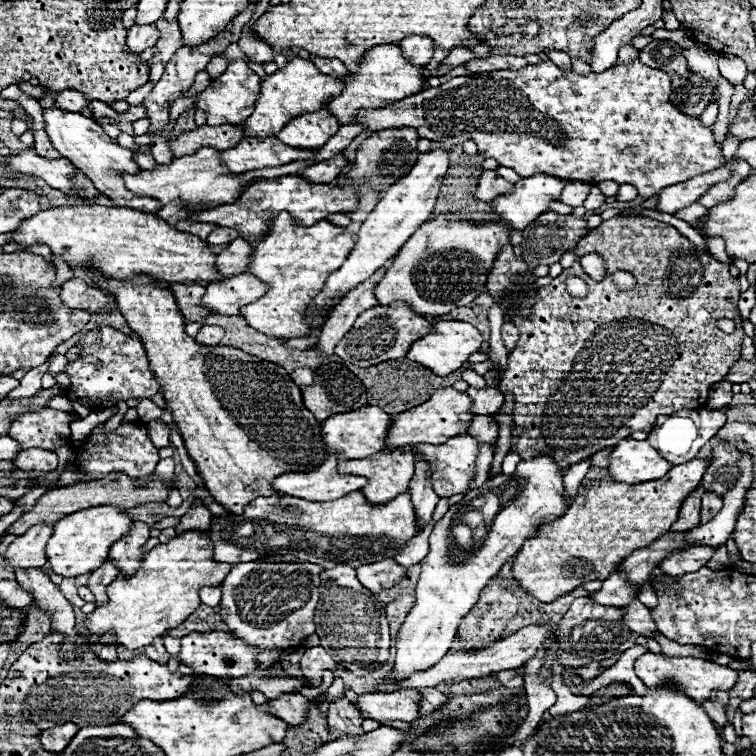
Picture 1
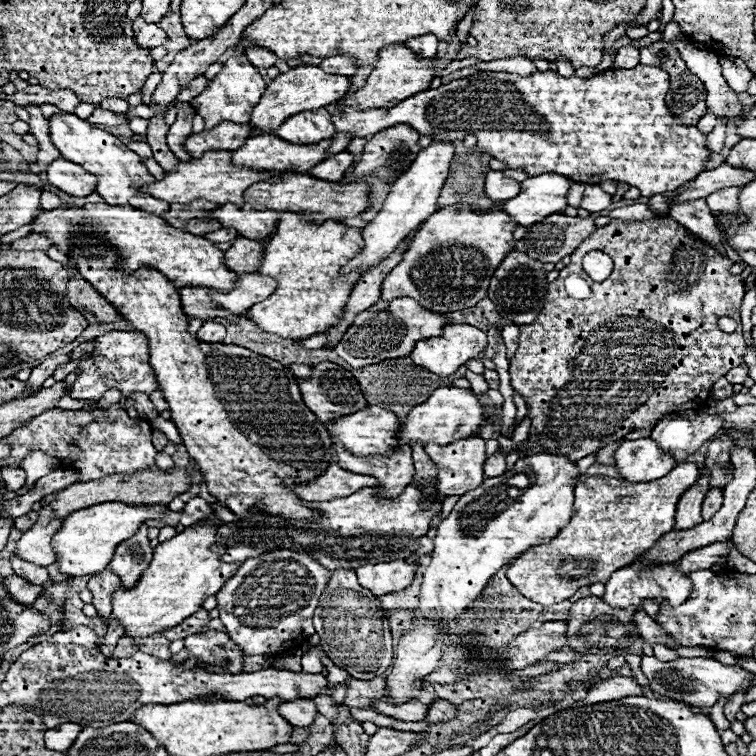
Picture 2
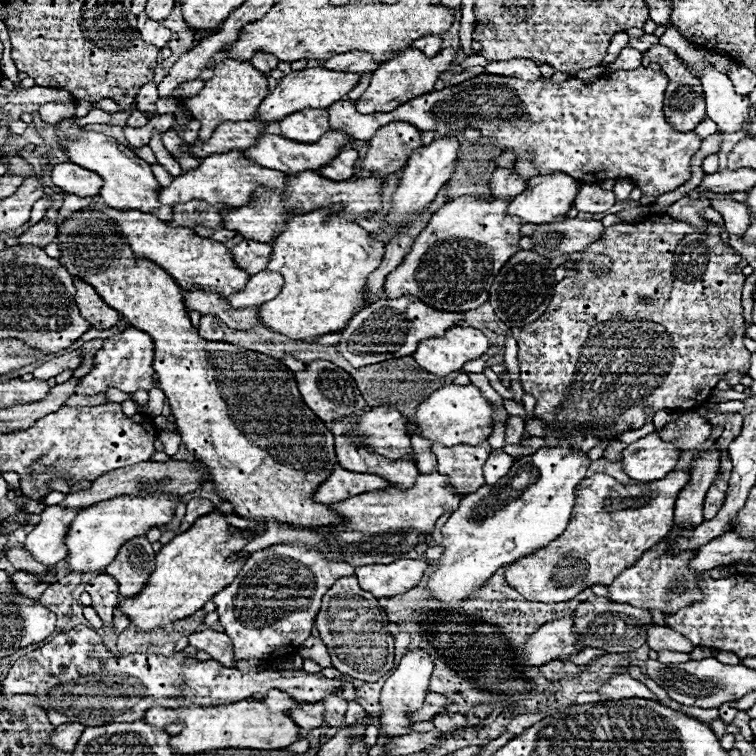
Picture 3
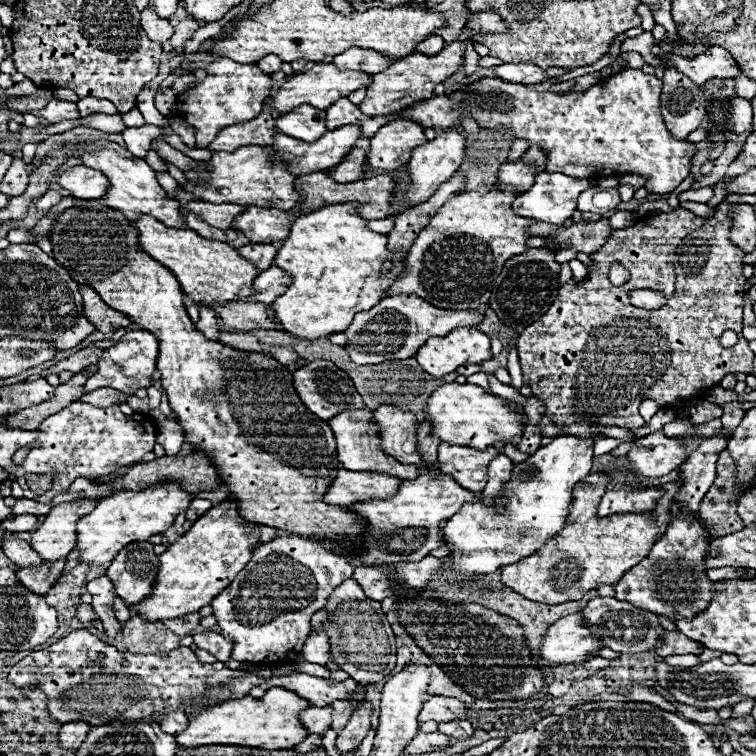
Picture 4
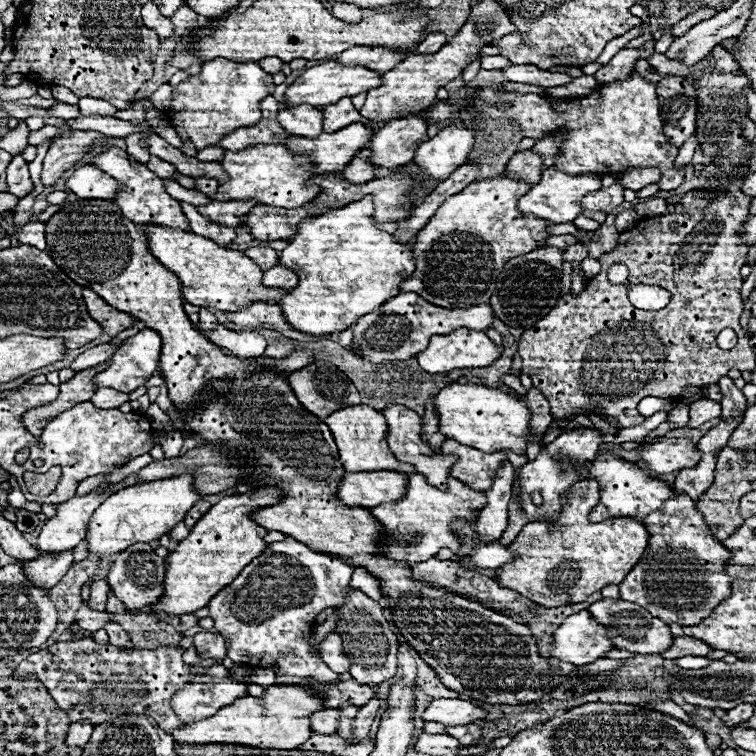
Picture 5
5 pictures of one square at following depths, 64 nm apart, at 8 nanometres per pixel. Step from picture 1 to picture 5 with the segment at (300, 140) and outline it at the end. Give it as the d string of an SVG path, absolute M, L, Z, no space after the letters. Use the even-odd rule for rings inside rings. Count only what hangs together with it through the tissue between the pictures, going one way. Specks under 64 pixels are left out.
M286 106L278 110L278 122L292 136L316 138L322 134L322 112L314 106Z

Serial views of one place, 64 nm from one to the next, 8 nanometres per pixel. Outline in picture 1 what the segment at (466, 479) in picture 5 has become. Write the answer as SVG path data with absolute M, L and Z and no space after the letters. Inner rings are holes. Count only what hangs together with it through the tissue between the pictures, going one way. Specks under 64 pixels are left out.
M462 434L450 438L446 444L422 444L422 446L412 446L414 454L422 454L428 464L430 464L430 474L432 474L432 486L440 498L450 498L454 494L464 494L470 490L470 482L474 480L476 472L476 458L480 452L480 442L476 442L472 436Z

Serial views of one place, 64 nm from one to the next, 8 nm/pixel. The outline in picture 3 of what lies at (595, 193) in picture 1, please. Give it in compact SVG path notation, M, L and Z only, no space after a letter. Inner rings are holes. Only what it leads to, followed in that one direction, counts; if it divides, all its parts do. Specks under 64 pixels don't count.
M584 184L574 200L574 208L578 212L590 212L590 214L608 212L614 204L616 204L616 194L602 190L598 184L596 186Z

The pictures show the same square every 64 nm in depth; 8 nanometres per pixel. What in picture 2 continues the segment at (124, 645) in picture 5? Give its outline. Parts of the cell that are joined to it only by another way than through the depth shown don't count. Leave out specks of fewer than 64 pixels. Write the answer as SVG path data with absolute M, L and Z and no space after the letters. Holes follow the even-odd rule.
M108 568L90 578L88 590L94 596L92 604L98 610L98 616L102 616L102 618L108 618L110 616L110 610L112 610L112 594L114 594L114 590L118 590L118 586L120 586L120 578L114 572L110 572Z

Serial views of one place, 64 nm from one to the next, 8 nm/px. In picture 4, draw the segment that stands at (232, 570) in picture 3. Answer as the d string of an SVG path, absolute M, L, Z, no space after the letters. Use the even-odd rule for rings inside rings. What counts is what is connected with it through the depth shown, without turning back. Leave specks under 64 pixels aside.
M228 498L218 506L212 506L184 536L180 536L164 554L160 554L160 572L152 596L130 608L150 622L198 612L234 580L238 570L250 562L254 554L252 550L258 546L260 530L242 520L238 514L238 504Z

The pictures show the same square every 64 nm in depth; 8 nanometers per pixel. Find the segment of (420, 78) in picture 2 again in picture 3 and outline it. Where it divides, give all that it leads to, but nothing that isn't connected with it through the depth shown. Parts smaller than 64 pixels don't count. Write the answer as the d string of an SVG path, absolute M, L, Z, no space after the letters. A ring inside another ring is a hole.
M408 48L400 56L382 62L382 66L372 74L370 86L364 92L364 96L360 100L356 100L358 112L362 112L362 114L390 112L390 110L398 108L398 106L402 106L402 102L408 102L410 98L416 98L416 96L422 96L422 94L430 94L430 90L434 90L434 82L444 72L452 70L452 64L456 62L456 58L458 58L456 48L444 48L434 58L424 56L420 50ZM392 100L398 100L398 102L392 102Z

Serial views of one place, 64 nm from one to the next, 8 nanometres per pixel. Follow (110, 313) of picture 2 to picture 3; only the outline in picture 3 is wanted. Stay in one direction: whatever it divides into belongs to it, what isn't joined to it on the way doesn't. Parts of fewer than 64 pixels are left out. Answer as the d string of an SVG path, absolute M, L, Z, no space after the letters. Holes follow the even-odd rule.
M74 280L76 286L76 300L78 300L78 308L80 314L98 330L108 330L116 324L120 324L124 318L120 316L120 312L116 312L114 308L110 308L108 304L102 302L102 298L96 294L96 290L82 282L82 280Z

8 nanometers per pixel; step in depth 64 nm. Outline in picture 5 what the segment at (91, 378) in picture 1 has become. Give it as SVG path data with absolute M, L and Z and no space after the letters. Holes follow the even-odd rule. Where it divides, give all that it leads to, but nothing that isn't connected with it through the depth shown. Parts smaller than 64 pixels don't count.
M140 330L136 336L124 340L124 344L108 360L108 368L96 374L94 382L126 394L144 386L158 370L160 346L162 342L156 330Z

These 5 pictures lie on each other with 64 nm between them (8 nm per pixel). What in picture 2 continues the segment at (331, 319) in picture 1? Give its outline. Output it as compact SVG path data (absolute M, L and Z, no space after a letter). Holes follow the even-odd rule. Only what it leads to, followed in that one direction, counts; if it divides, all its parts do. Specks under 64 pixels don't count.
M412 230L412 232L408 234L408 238L404 238L402 244L398 244L398 248L396 248L394 252L390 252L384 262L380 262L374 270L366 272L366 274L360 278L360 282L358 282L358 284L354 286L354 290L352 290L352 296L350 296L350 300L348 300L348 304L346 304L346 312L344 312L342 320L340 320L336 326L332 326L330 330L326 330L326 336L330 336L328 348L334 348L334 346L336 346L336 342L338 342L338 340L342 338L342 334L348 330L350 322L354 322L354 318L356 318L358 312L366 310L368 306L372 306L372 304L376 304L376 302L380 300L382 278L386 278L386 274L388 274L394 266L398 266L398 262L402 260L402 254L406 252L406 246L410 246L410 238L412 238L414 234L416 234L416 230Z

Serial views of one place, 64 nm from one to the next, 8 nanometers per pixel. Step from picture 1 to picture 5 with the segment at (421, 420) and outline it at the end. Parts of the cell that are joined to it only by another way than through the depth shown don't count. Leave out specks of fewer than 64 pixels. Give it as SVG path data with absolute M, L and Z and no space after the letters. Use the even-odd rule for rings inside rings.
M450 384L436 394L436 408L440 414L440 432L446 438L454 438L464 446L472 446L484 452L506 452L512 450L516 454L526 454L526 446L530 442L530 410L518 394L508 394L498 388L488 388L482 384Z

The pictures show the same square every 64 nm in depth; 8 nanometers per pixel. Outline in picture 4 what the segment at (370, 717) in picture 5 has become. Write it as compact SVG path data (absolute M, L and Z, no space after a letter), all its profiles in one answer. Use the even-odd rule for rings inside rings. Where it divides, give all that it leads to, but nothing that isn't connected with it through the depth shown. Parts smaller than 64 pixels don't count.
M370 702L360 704L360 708L352 714L346 728L336 738L336 750L338 752L346 754L348 750L354 750L360 746L360 742L364 740L368 728L370 728L370 716L372 716L372 704Z

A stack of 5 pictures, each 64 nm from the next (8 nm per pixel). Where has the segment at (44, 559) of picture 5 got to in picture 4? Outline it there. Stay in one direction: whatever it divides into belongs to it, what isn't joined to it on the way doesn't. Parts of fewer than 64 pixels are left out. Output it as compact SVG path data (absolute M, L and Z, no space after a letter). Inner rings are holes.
M66 558L58 562L44 562L42 566L26 566L18 570L18 580L34 594L46 594L46 590L50 590L50 586L54 586L54 582L62 576L64 566Z

